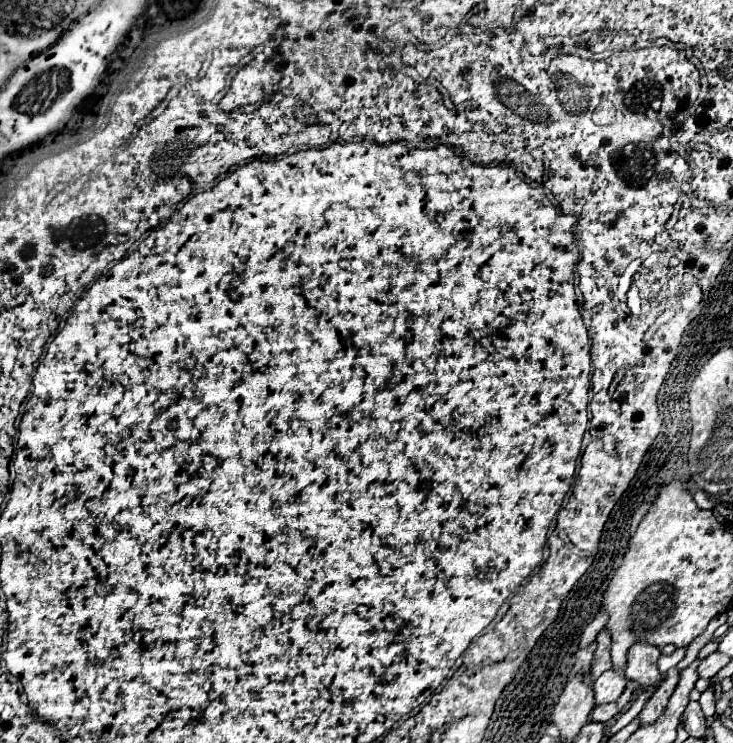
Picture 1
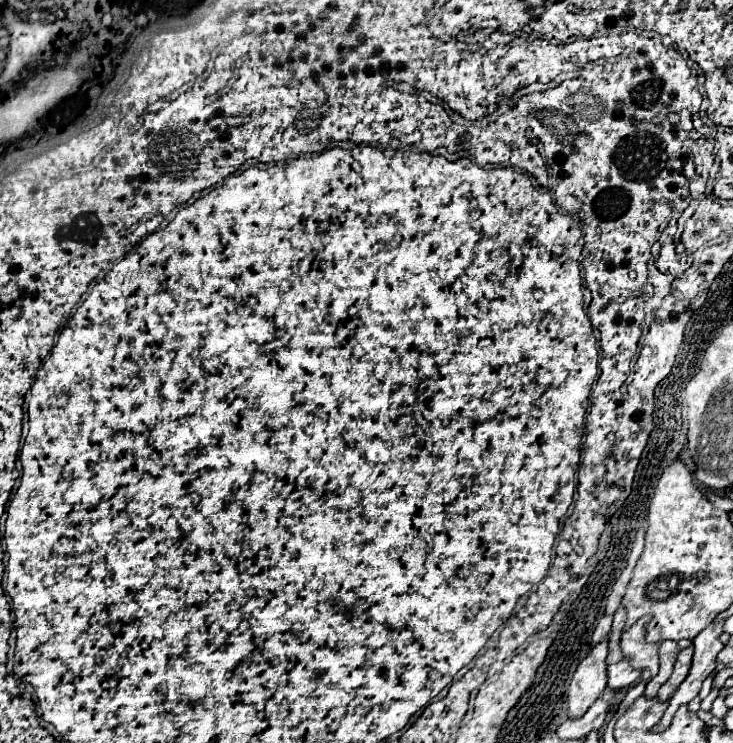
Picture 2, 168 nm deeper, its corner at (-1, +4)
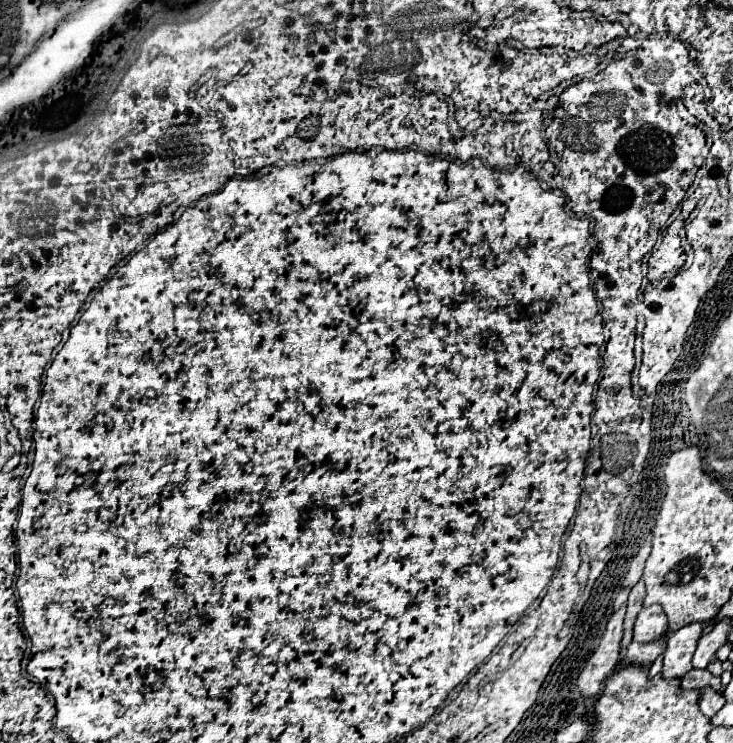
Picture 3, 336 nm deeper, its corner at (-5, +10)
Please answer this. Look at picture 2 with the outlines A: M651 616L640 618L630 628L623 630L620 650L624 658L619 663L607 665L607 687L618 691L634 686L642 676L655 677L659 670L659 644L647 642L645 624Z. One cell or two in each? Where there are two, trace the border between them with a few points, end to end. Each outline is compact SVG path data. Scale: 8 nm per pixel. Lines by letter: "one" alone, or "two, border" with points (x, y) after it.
A: two, border (624, 658), (637, 668), (642, 675)

